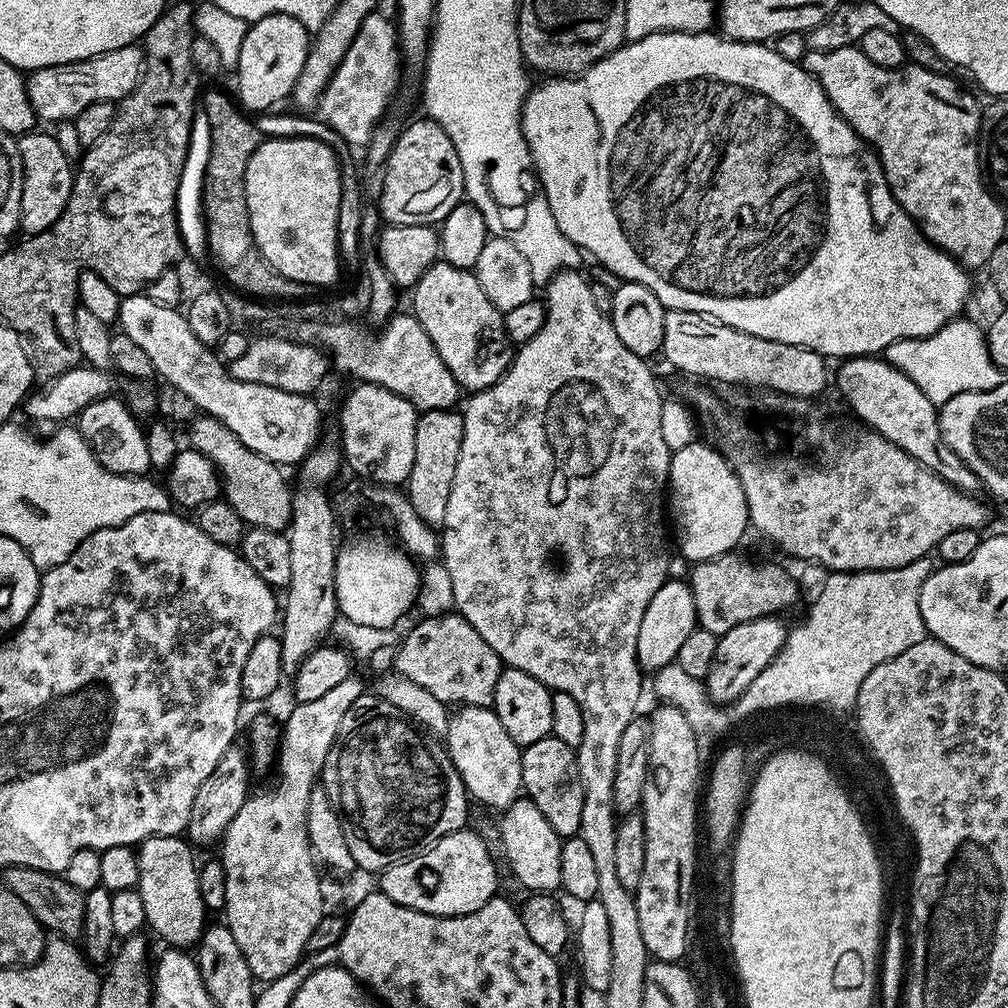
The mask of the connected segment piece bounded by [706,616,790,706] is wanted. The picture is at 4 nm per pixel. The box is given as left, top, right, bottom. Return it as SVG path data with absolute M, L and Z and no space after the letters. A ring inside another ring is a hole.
M763 616L750 622L742 622L717 639L716 657L706 677L706 691L713 704L731 705L733 700L744 693L746 686L750 686L750 682L754 682L754 678L758 678L758 674L762 674L762 670L770 666L770 662L774 662L790 631L789 625L784 625L780 620L783 619Z

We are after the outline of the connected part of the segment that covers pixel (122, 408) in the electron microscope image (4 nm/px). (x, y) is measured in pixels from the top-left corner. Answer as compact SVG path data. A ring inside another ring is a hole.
M110 395L98 402L90 402L90 406L80 411L78 430L103 468L123 476L143 476L151 469L145 429L127 403L116 399L115 395Z

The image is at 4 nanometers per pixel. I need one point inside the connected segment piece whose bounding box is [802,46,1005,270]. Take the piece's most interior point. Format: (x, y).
(926, 131)

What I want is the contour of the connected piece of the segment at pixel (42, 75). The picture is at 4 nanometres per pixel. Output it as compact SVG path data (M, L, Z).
M132 44L103 52L94 58L35 69L26 80L30 106L41 121L71 122L78 114L82 114L82 110L96 101L117 103L128 97L140 80L143 64L143 49Z

